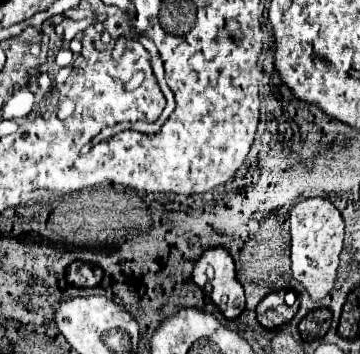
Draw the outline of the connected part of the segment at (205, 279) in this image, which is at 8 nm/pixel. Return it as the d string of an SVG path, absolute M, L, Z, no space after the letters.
M206 248L194 262L192 280L206 290L226 318L236 318L244 310L244 288L236 278L236 266L226 248Z

